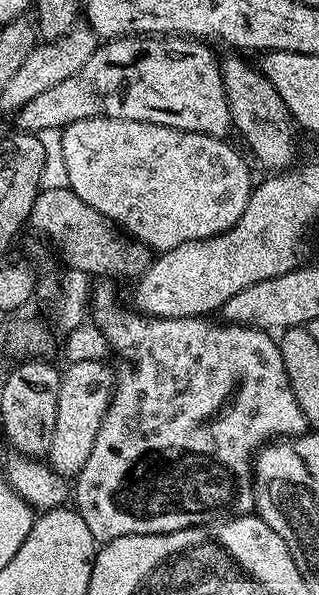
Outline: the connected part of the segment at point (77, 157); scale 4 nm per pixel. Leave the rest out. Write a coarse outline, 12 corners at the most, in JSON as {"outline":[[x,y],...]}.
{"outline":[[153,123],[61,130],[68,186],[153,252],[228,231],[254,178]]}

